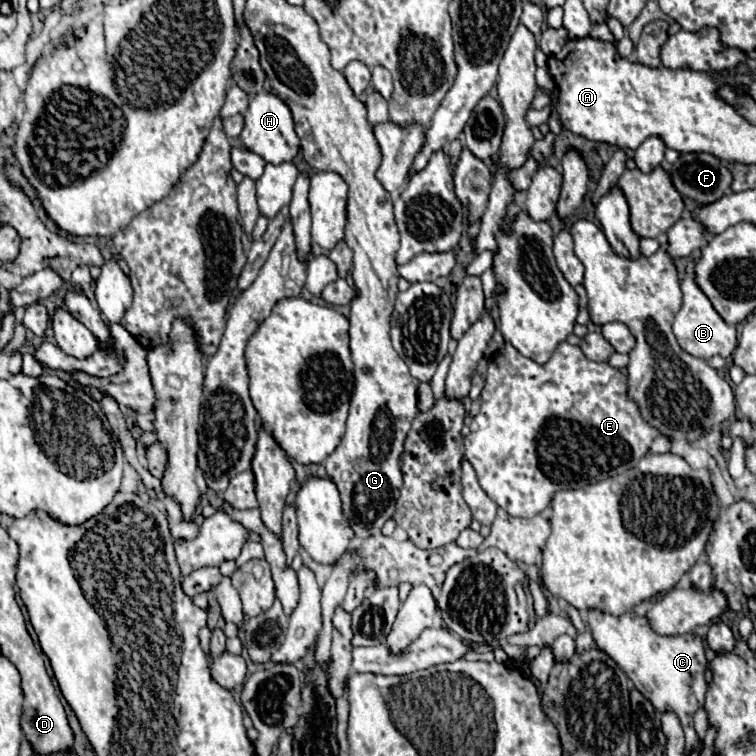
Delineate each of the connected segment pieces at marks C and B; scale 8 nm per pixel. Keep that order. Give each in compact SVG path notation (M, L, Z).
M588 610L586 624L594 636L596 646L606 652L622 672L634 682L638 692L652 702L656 712L676 712L680 724L686 732L686 752L700 746L700 738L692 726L692 716L698 708L704 706L706 696L706 656L704 642L694 636L658 636L652 632L648 620L644 616L612 616L602 610Z
M692 260L688 264L686 278L680 284L680 288L682 288L682 308L676 314L676 320L674 320L674 326L672 326L674 336L676 336L678 344L680 344L680 348L686 350L688 354L696 356L696 358L702 358L706 362L716 354L720 354L722 358L728 358L736 348L736 328L728 326L722 320L722 316L712 308L710 300L696 286L696 282L694 282L694 264L696 264L696 260Z

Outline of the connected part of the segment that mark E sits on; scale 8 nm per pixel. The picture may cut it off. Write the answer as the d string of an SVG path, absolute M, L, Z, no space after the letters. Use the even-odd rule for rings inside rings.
M560 342L556 346L556 352L550 356L550 360L546 364L536 364L534 360L530 358L524 358L512 344L504 344L502 352L492 360L492 364L488 366L488 372L486 372L486 384L482 388L482 404L480 404L480 412L472 418L472 424L470 424L470 434L464 438L464 448L466 448L466 460L474 466L476 474L478 474L478 480L480 480L480 486L484 488L484 492L500 506L504 508L508 514L512 516L520 516L520 518L530 518L530 516L536 516L540 514L544 508L550 506L552 502L552 496L560 490L574 490L574 488L582 488L586 484L594 484L598 480L604 480L604 478L610 478L610 476L616 476L616 474L622 474L630 468L634 468L638 464L638 460L648 452L652 440L658 436L658 430L648 426L642 416L640 416L640 410L634 402L630 402L626 398L626 376L612 368L610 364L606 362L592 362L588 360L582 350L578 346L572 346L568 342Z

